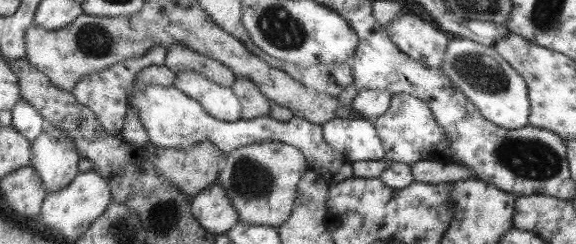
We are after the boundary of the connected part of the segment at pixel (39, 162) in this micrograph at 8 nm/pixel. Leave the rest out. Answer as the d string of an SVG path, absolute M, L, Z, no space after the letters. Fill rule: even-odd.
M45 121L44 131L31 144L31 166L47 194L62 190L79 173L81 156L57 126Z

